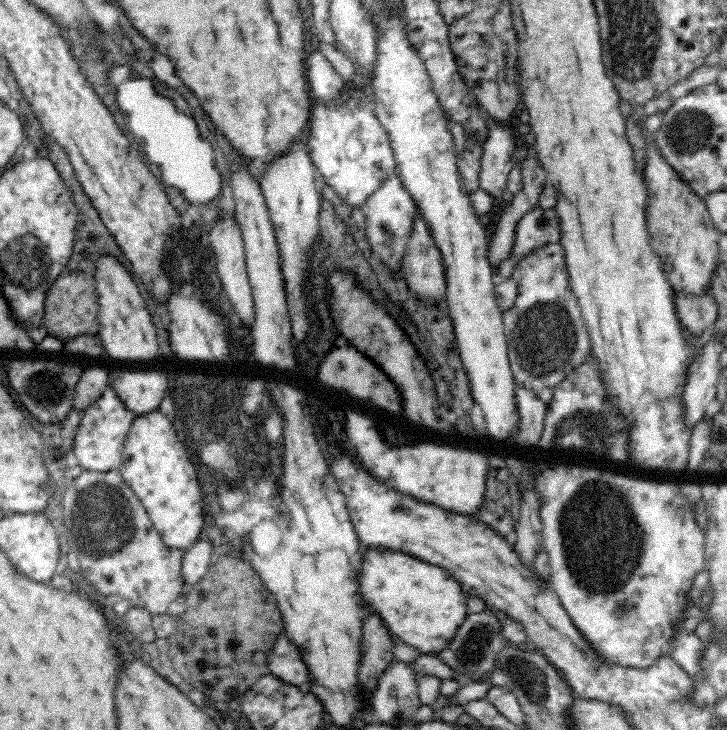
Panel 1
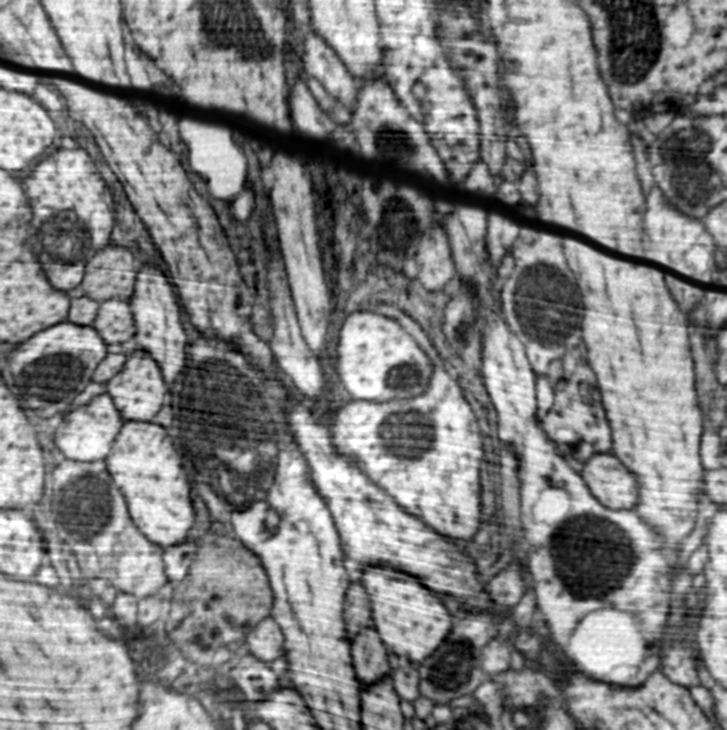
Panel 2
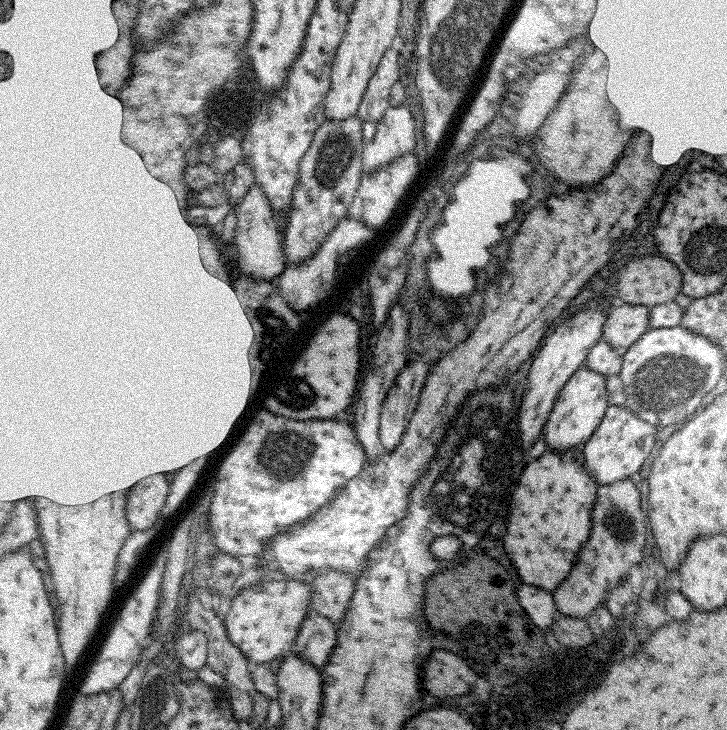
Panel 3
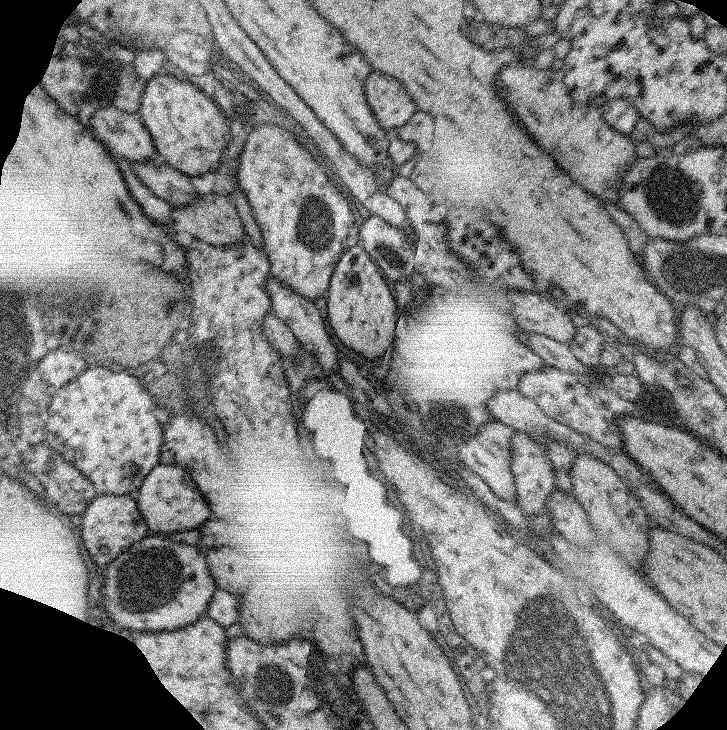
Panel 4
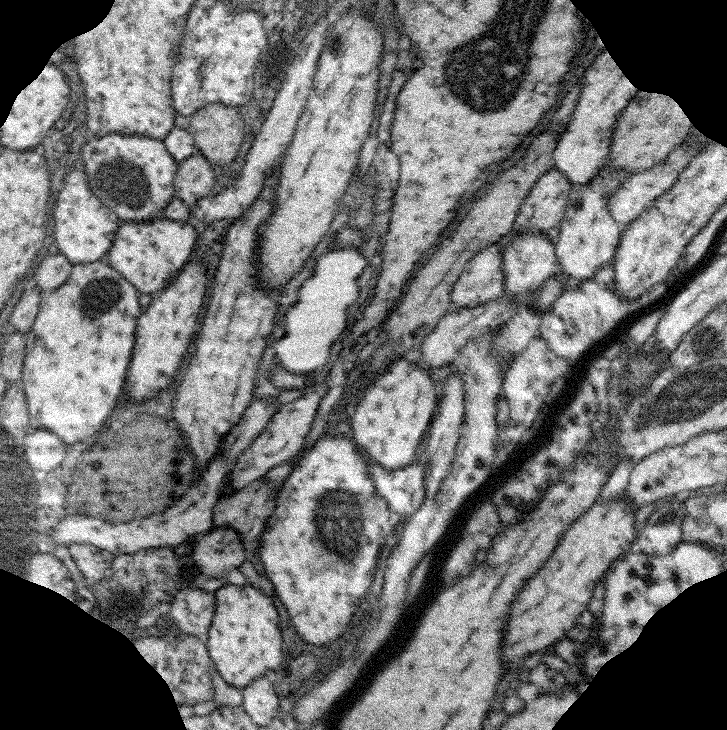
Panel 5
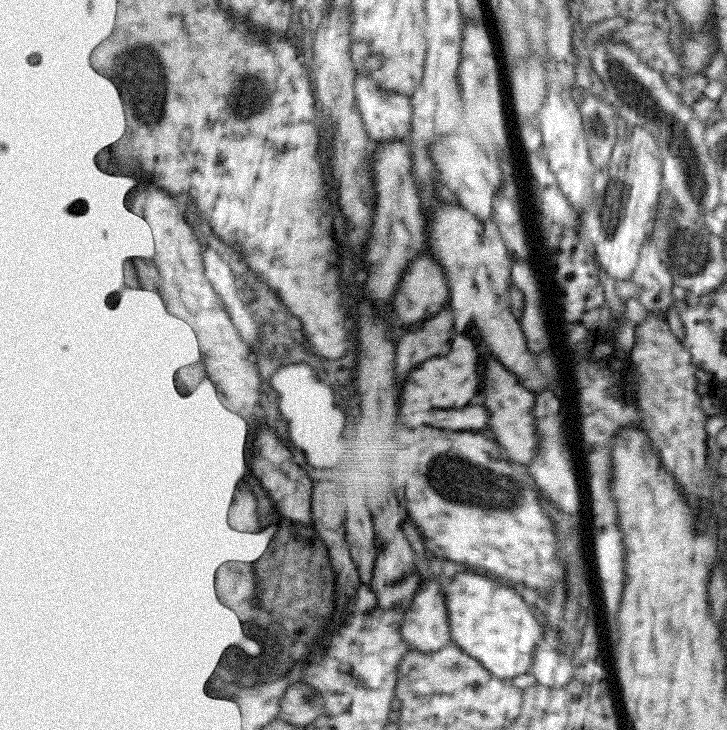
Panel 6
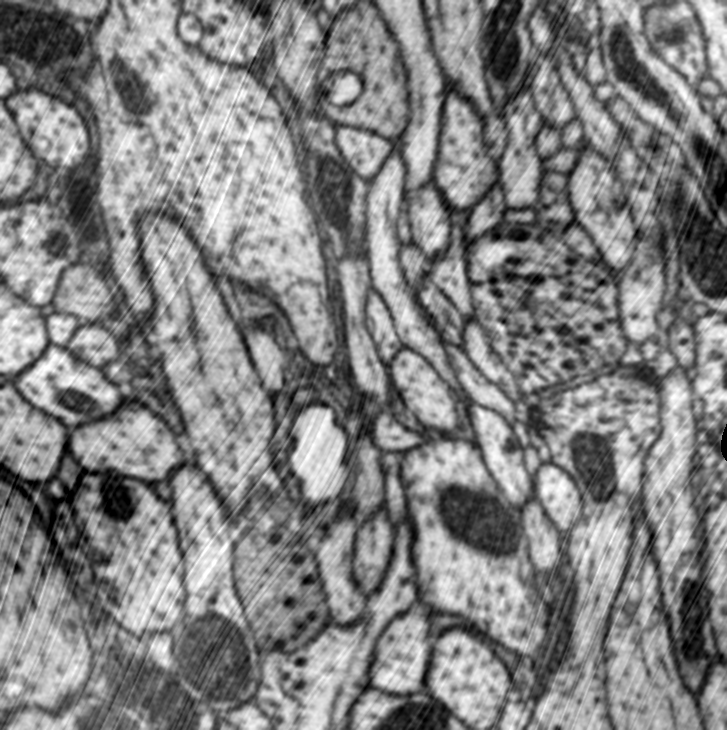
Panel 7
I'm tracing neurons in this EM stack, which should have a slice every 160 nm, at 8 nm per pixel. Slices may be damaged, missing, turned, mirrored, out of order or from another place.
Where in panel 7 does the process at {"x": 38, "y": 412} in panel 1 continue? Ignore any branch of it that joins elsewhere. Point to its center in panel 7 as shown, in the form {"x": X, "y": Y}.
{"x": 78, "y": 392}

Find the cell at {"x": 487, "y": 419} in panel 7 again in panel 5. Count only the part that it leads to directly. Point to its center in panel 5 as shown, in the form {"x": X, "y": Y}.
{"x": 442, "y": 440}

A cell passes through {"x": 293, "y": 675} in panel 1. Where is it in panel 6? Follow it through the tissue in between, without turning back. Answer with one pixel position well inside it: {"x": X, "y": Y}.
{"x": 301, "y": 705}

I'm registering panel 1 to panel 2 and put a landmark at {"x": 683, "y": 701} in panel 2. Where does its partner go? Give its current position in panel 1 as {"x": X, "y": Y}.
{"x": 686, "y": 702}

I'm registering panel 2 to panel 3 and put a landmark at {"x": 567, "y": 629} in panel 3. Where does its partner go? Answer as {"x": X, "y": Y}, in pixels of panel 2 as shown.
{"x": 151, "y": 604}

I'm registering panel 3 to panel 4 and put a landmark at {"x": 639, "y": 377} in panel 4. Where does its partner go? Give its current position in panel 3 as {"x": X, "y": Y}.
{"x": 212, "y": 139}

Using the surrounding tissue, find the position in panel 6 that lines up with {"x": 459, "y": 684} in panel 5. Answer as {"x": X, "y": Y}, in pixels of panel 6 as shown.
{"x": 680, "y": 489}

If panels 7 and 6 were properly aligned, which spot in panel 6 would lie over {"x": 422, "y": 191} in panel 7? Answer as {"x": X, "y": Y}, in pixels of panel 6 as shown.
{"x": 476, "y": 181}

